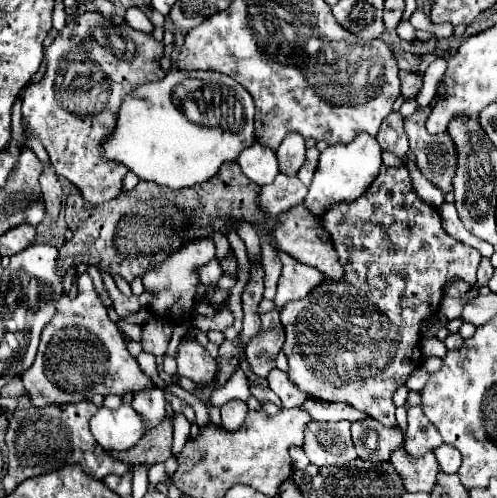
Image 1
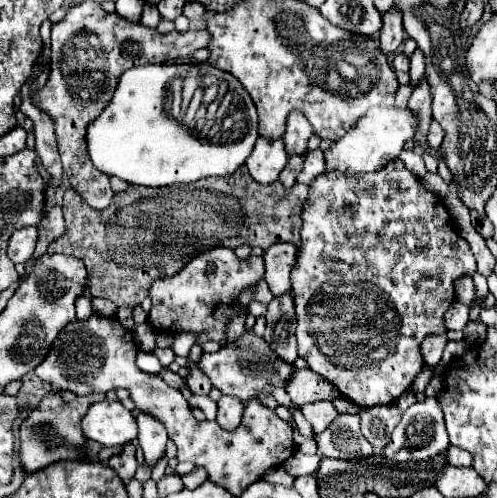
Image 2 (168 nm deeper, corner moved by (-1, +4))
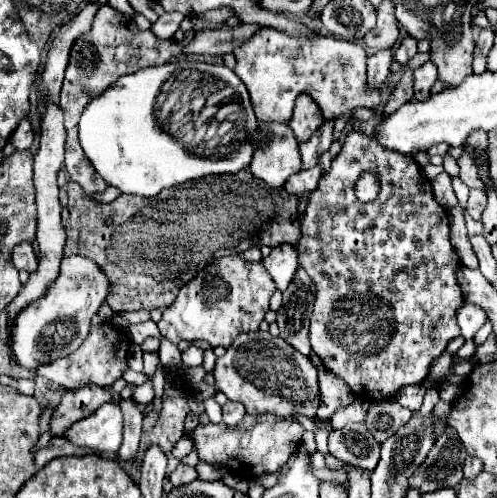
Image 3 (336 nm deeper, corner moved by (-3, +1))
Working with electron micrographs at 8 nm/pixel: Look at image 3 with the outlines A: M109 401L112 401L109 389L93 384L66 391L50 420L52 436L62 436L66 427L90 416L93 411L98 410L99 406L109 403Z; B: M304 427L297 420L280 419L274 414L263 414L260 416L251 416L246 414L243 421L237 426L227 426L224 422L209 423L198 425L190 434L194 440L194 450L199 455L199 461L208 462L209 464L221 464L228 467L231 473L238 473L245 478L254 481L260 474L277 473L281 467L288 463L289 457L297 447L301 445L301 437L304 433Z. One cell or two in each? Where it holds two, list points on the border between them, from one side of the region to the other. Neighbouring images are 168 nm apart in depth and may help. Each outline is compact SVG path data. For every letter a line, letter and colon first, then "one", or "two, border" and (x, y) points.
A: one
B: one

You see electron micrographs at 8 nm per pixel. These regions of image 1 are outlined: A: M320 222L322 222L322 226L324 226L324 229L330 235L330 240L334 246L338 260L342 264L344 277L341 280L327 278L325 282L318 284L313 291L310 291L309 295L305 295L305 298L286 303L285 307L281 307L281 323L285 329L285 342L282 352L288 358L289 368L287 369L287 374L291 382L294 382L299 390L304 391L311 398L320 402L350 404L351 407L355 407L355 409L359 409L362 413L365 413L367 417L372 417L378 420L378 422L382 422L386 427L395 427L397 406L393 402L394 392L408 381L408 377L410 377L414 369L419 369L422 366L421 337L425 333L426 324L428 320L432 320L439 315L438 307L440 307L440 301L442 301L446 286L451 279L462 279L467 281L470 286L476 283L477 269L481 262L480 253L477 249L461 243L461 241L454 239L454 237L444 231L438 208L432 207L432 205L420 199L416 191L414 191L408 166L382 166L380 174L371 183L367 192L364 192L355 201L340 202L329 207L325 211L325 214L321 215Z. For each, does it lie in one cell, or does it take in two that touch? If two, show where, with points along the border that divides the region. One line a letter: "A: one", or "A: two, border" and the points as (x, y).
A: one

